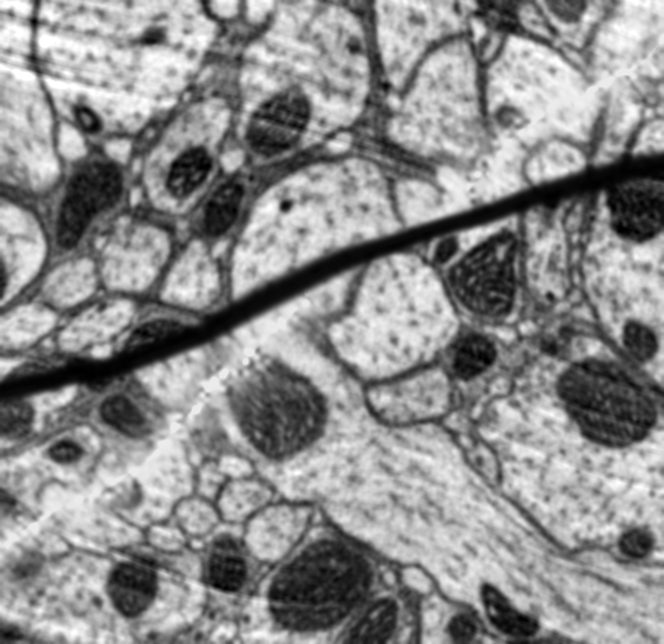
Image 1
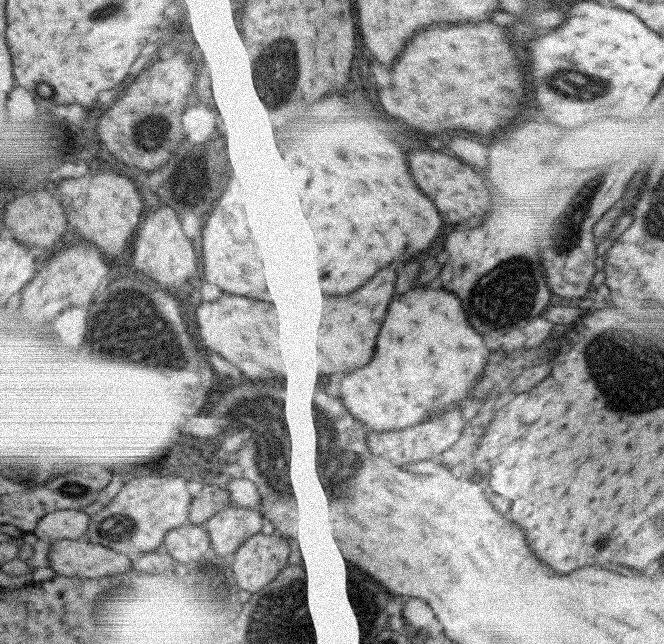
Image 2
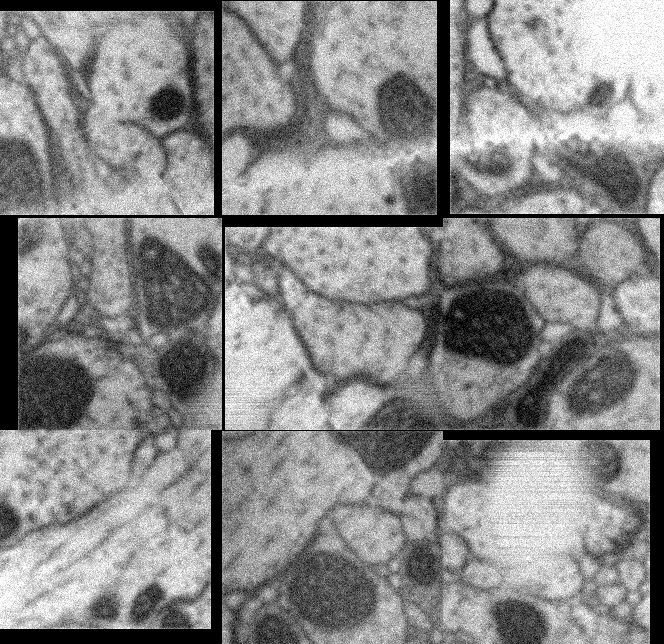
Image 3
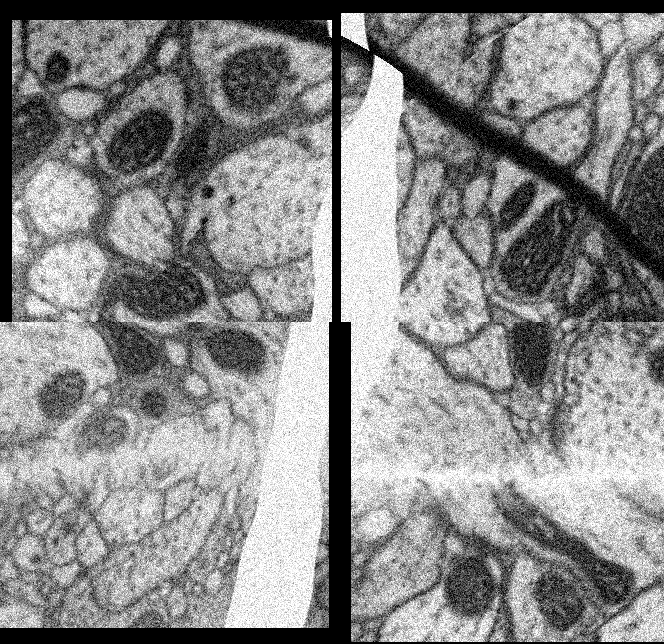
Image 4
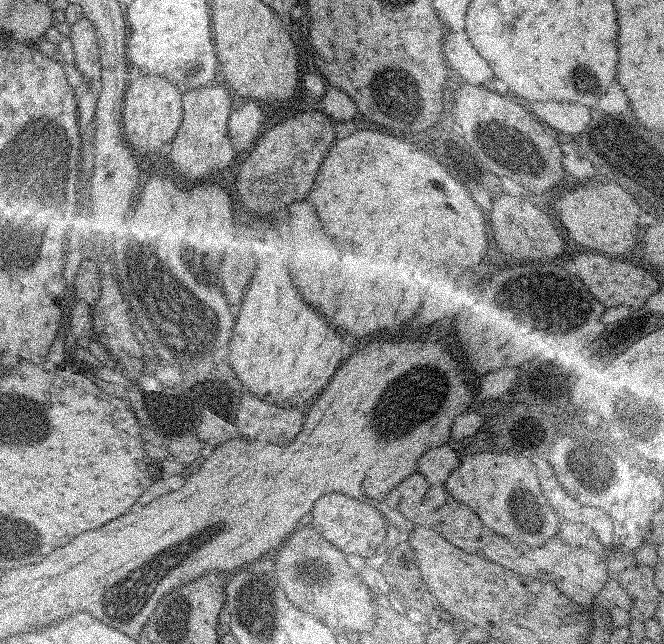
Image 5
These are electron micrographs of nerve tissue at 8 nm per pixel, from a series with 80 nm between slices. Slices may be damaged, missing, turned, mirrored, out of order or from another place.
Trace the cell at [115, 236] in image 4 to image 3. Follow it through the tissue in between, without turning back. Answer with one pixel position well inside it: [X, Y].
[462, 249]

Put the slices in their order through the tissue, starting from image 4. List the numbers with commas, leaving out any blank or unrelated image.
4, 5, 3, 1, 2

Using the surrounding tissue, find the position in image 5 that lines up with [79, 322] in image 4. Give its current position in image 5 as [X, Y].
[625, 357]

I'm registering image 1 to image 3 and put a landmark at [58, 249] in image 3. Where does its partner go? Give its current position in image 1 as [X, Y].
[590, 230]

